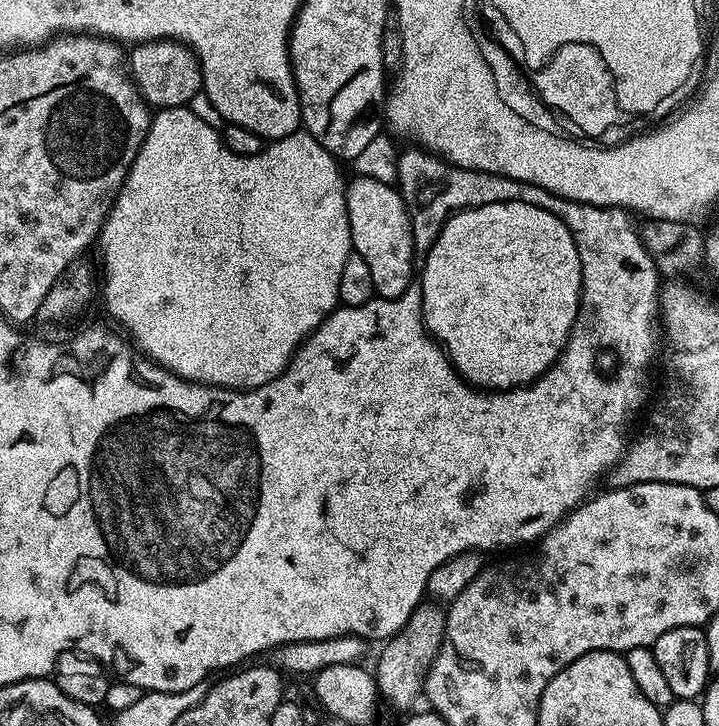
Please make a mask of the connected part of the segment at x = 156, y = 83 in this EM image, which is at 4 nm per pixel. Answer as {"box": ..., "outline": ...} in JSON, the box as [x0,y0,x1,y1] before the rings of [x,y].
{"box":[126,40,201,109],"outline":[[[146,40],[135,45],[131,52],[126,60],[130,79],[144,103],[153,109],[183,108],[191,105],[196,95],[201,95],[200,64],[189,45],[179,40]]]}

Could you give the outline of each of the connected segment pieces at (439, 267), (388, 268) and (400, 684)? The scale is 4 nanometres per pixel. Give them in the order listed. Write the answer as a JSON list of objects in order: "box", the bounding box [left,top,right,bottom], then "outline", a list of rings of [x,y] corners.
[{"box":[418,202,584,392],"outline":[[[494,202],[477,208],[465,208],[453,212],[440,227],[436,239],[427,245],[428,257],[424,260],[424,269],[418,272],[418,288],[420,284],[420,301],[418,307],[420,315],[424,317],[424,327],[428,329],[429,336],[435,343],[444,349],[447,357],[452,362],[453,368],[460,374],[460,379],[467,382],[476,390],[495,390],[506,392],[513,388],[522,388],[533,384],[537,378],[551,368],[559,360],[568,344],[568,336],[580,312],[580,291],[582,290],[582,274],[584,267],[578,258],[578,246],[572,237],[571,227],[565,222],[564,217],[542,210],[542,206],[534,206],[530,202]]]},{"box":[346,176,418,302],"outline":[[[356,176],[352,178],[352,181],[347,181],[346,191],[348,193],[348,221],[350,222],[350,234],[352,235],[352,250],[357,252],[359,256],[366,261],[366,266],[370,270],[370,278],[374,278],[374,286],[376,287],[376,296],[382,298],[385,296],[385,301],[396,302],[400,295],[407,290],[408,287],[413,287],[414,284],[414,268],[412,272],[412,255],[415,254],[416,248],[418,248],[417,241],[412,239],[412,217],[410,215],[410,209],[404,202],[403,196],[400,195],[399,191],[393,185],[387,184],[386,182],[375,181],[374,178],[368,178],[364,176]]]},{"box":[374,602,445,708],"outline":[[[422,602],[410,614],[406,626],[398,630],[383,645],[380,657],[374,667],[374,679],[379,695],[388,704],[396,708],[408,708],[416,699],[421,699],[424,690],[424,679],[428,676],[434,658],[438,658],[440,648],[444,645],[444,618],[445,613],[435,608],[435,603]]]}]

